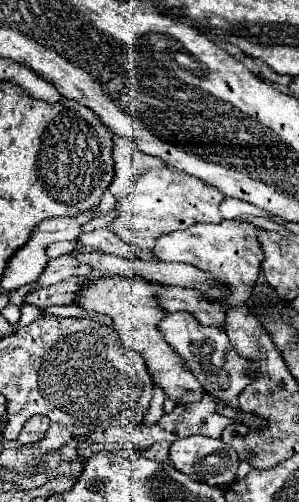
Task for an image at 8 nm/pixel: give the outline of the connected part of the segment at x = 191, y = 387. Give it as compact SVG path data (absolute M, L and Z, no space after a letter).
M105 277L105 279L97 279L93 281L87 291L79 293L79 305L85 307L87 311L97 311L97 313L105 313L115 321L115 331L119 333L123 345L135 353L139 353L145 363L147 369L153 377L153 381L163 387L165 397L169 397L175 403L191 403L195 399L201 399L201 395L205 393L205 389L201 387L201 383L183 367L183 361L175 355L175 351L165 343L163 335L157 331L157 323L167 315L163 309L159 309L157 301L155 301L155 293L157 289L143 281L143 279L135 279L135 277Z

